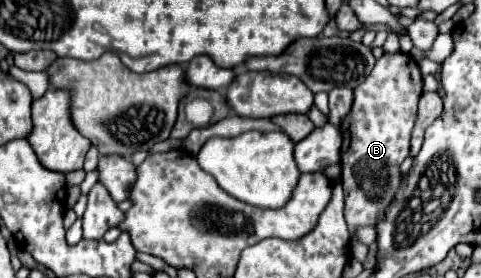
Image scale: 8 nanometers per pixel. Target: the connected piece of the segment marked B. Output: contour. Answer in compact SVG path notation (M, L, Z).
M383 54L373 72L355 88L351 112L341 122L341 182L345 192L345 220L353 234L359 226L373 226L385 214L397 184L401 184L399 164L409 156L413 118L423 80L417 62L409 54Z

